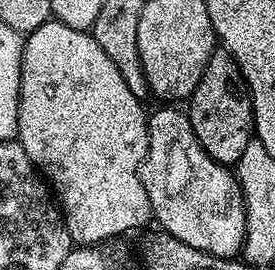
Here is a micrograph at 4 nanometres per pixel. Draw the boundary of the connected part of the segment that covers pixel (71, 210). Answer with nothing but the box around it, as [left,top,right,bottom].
[17,21,152,245]

